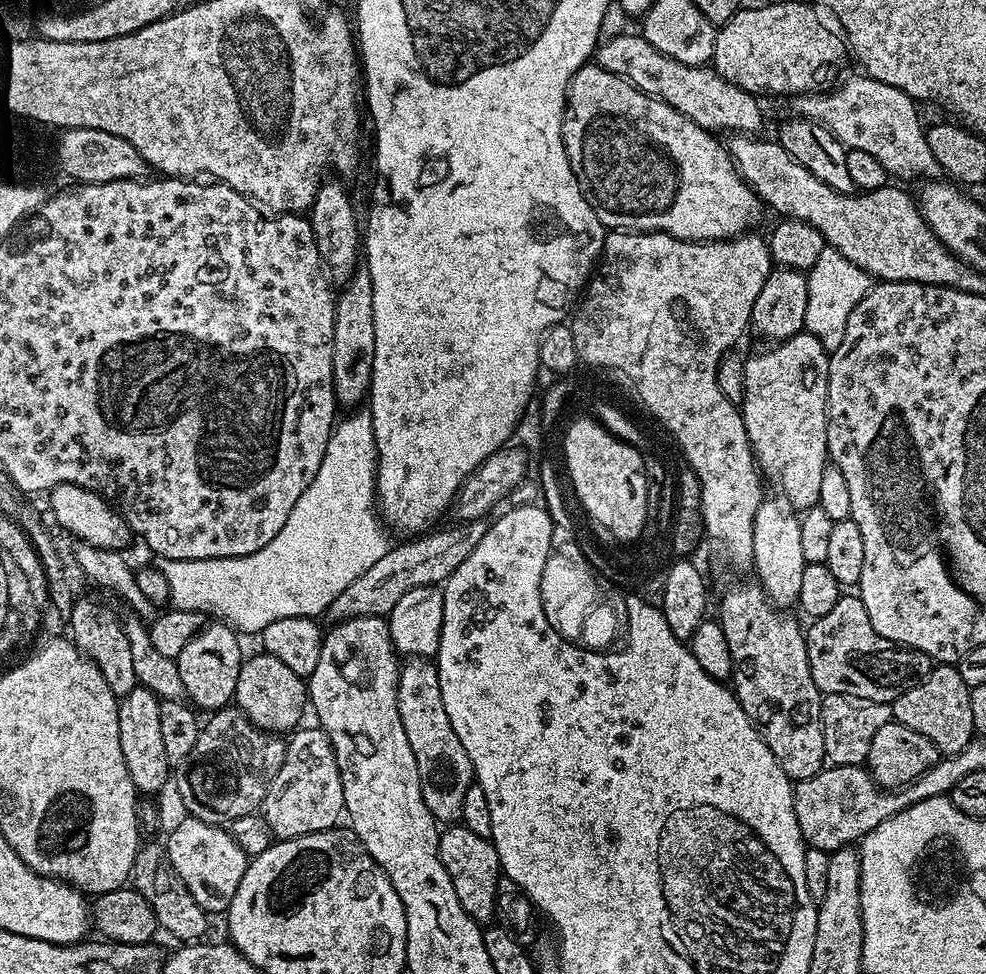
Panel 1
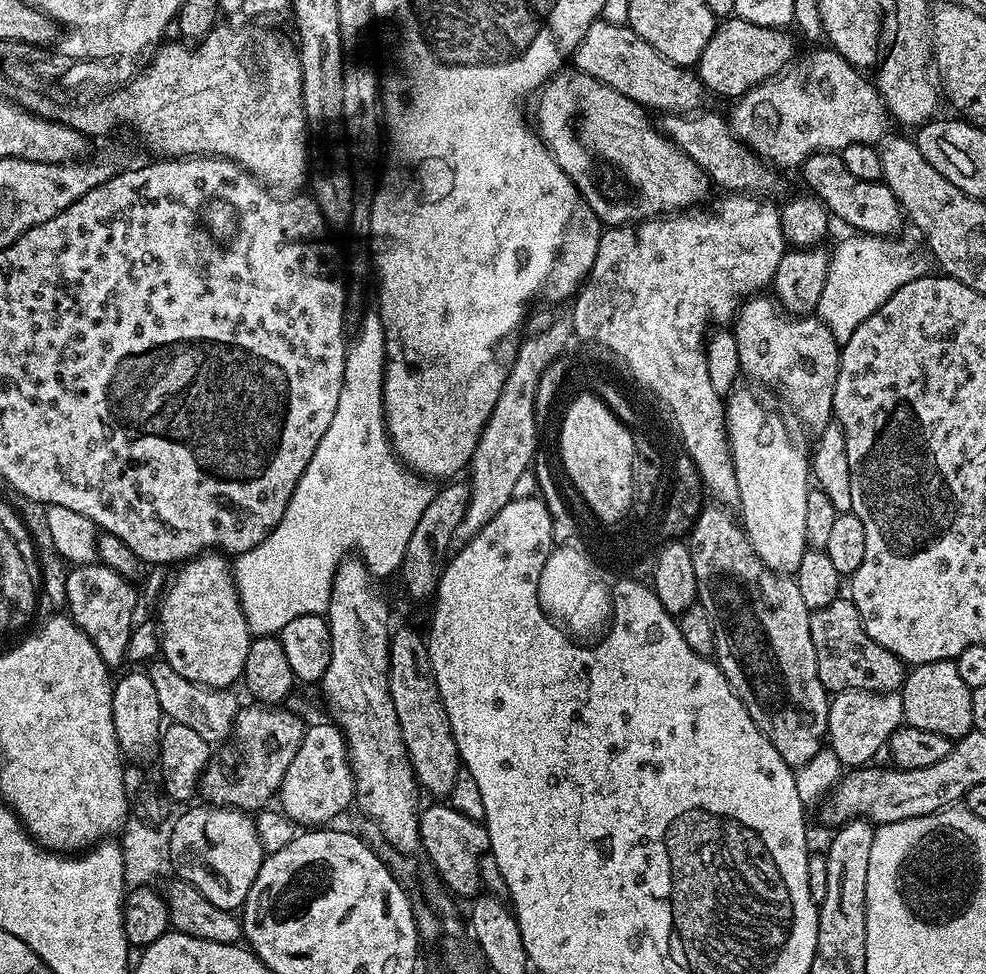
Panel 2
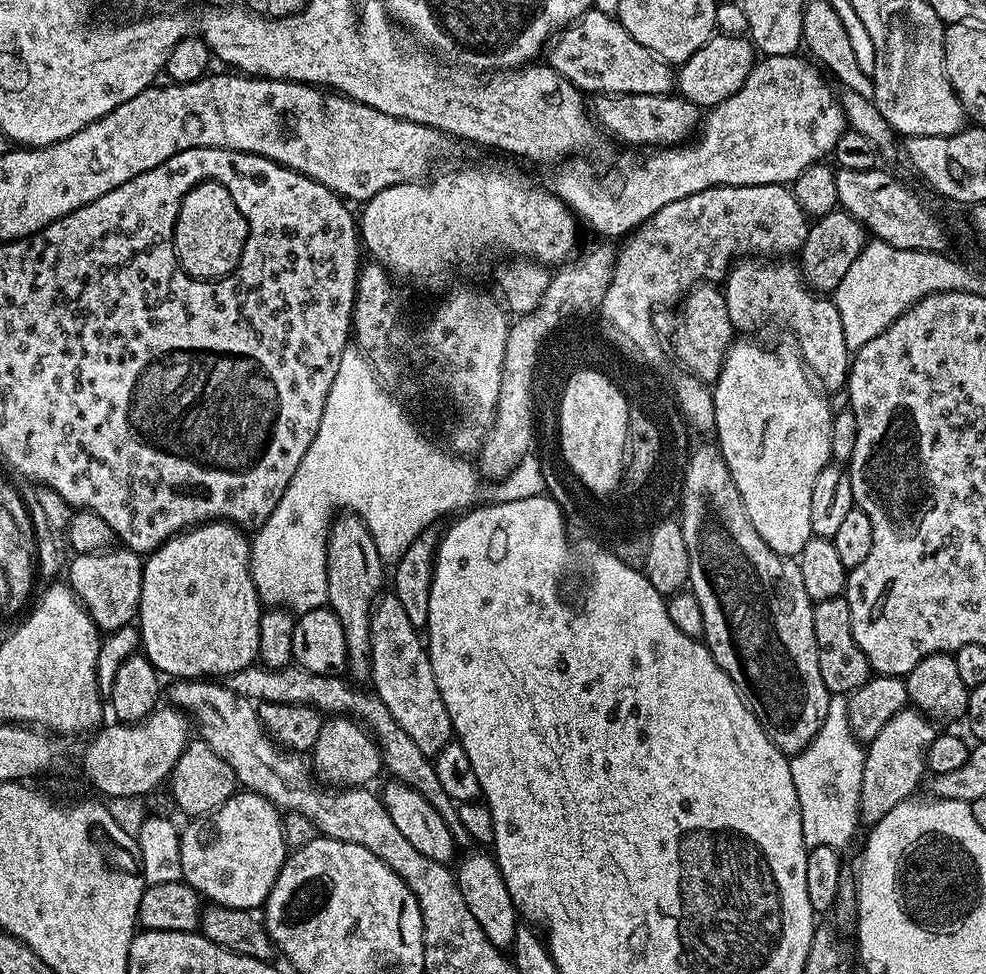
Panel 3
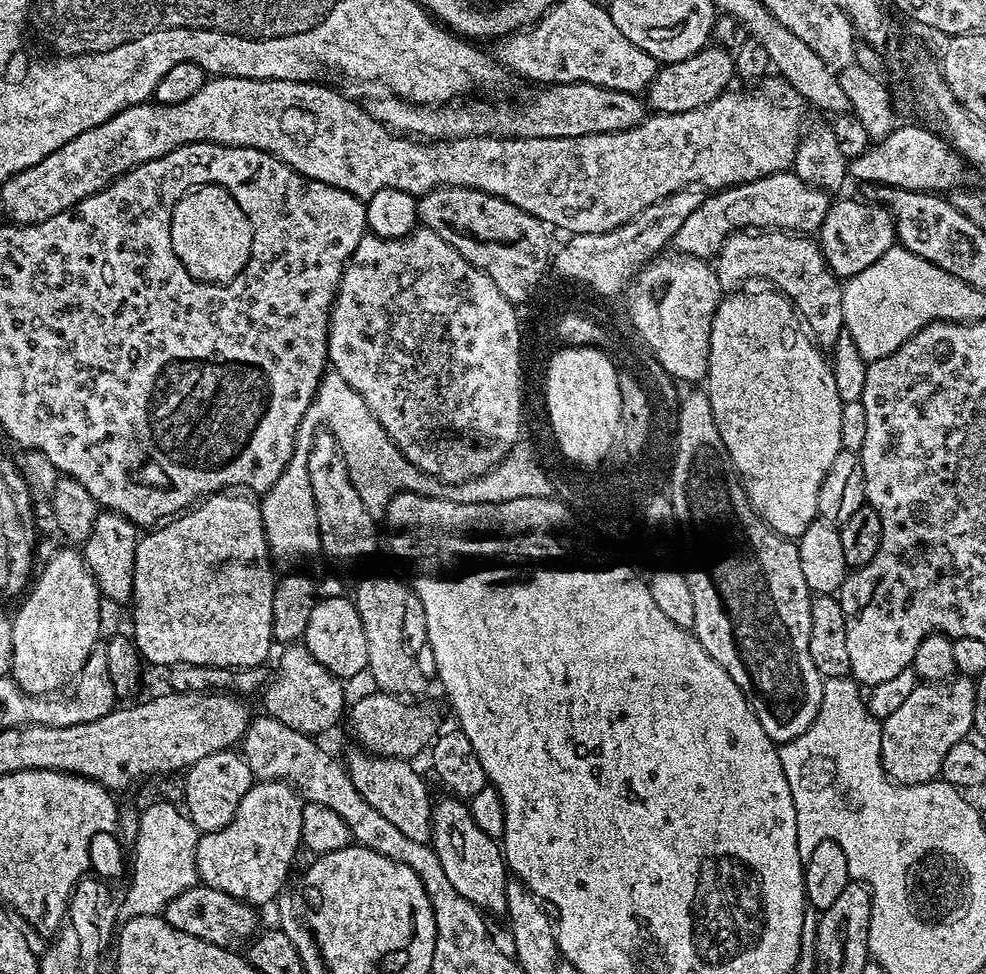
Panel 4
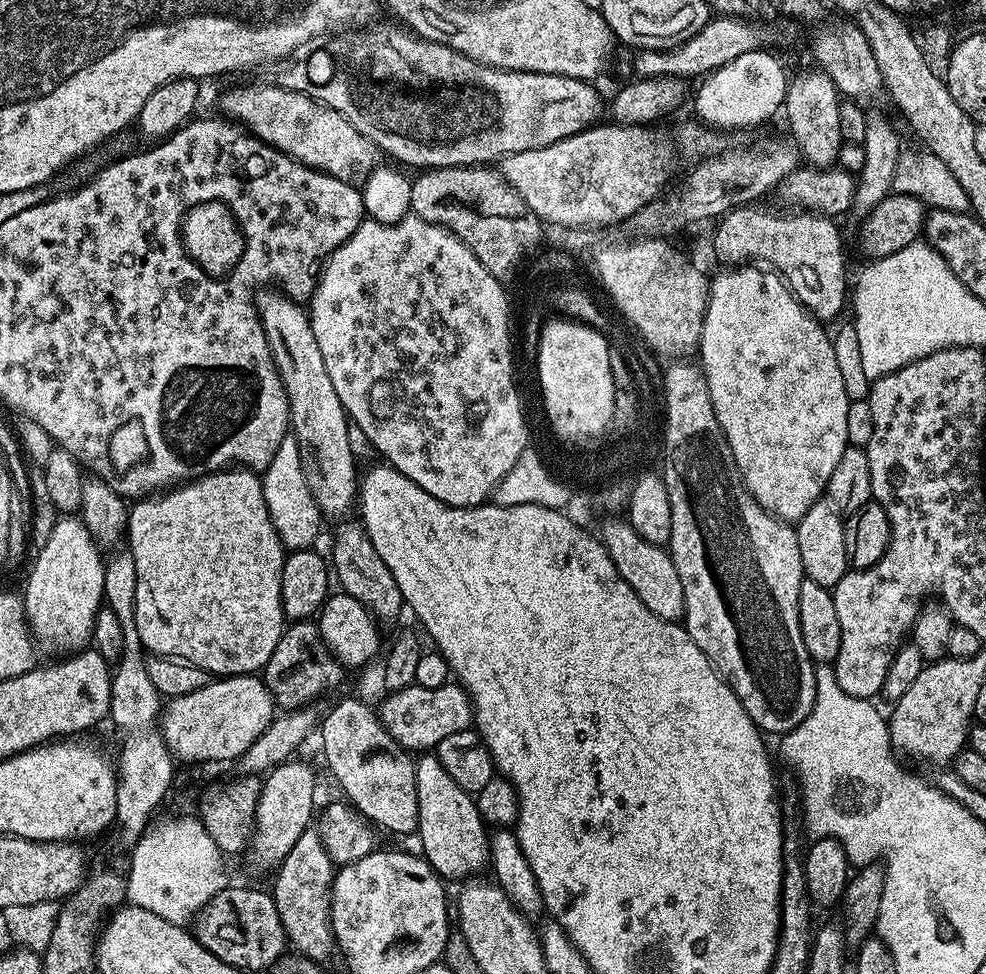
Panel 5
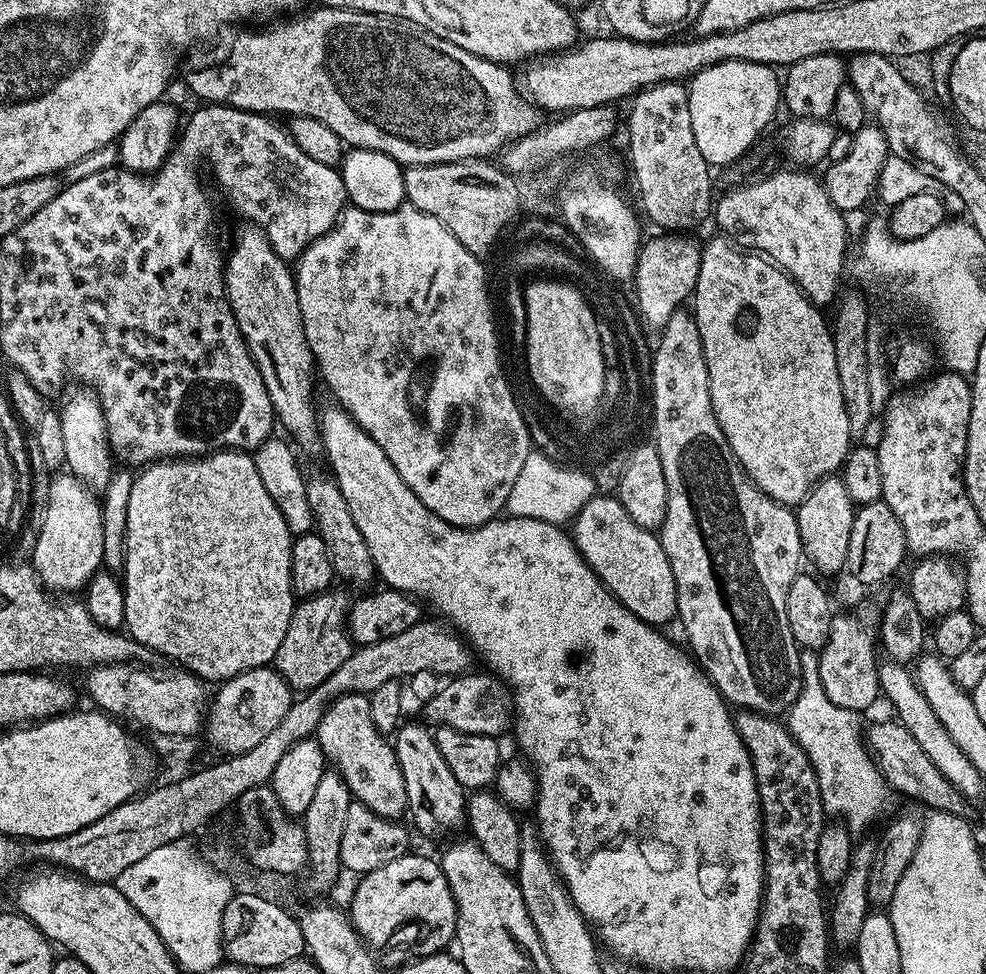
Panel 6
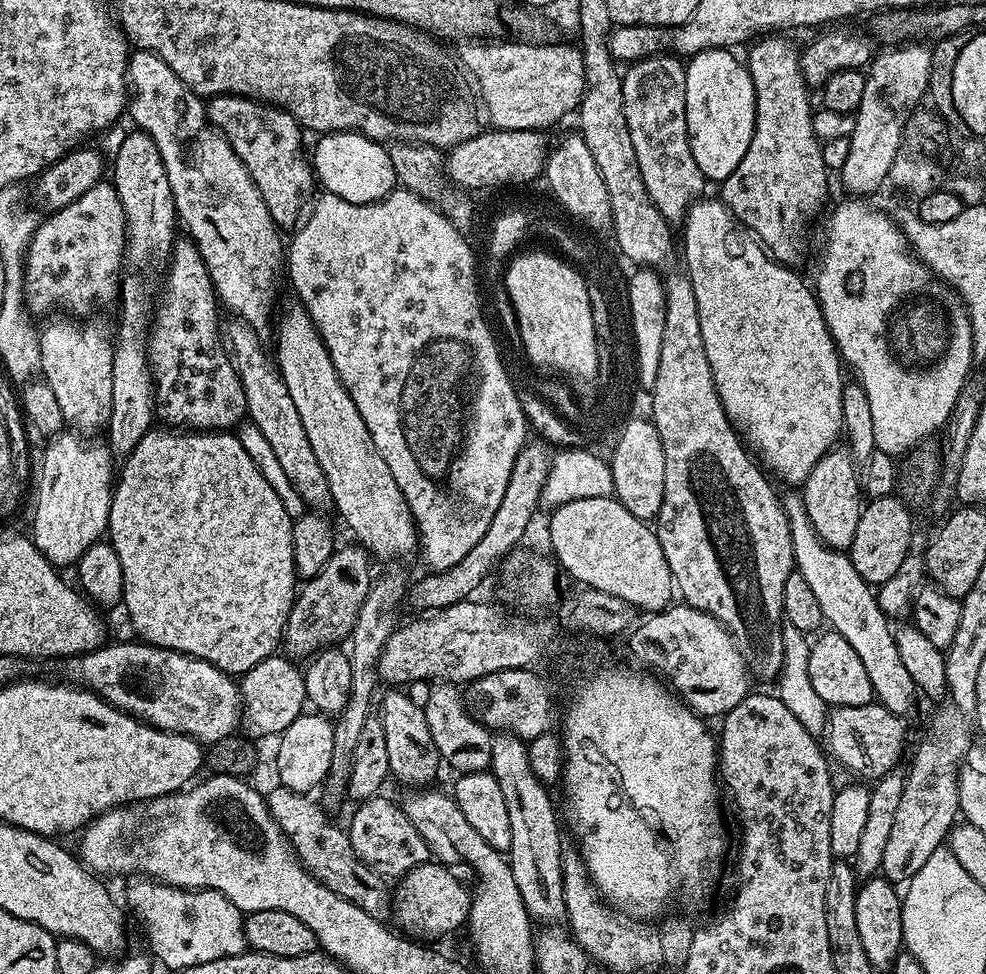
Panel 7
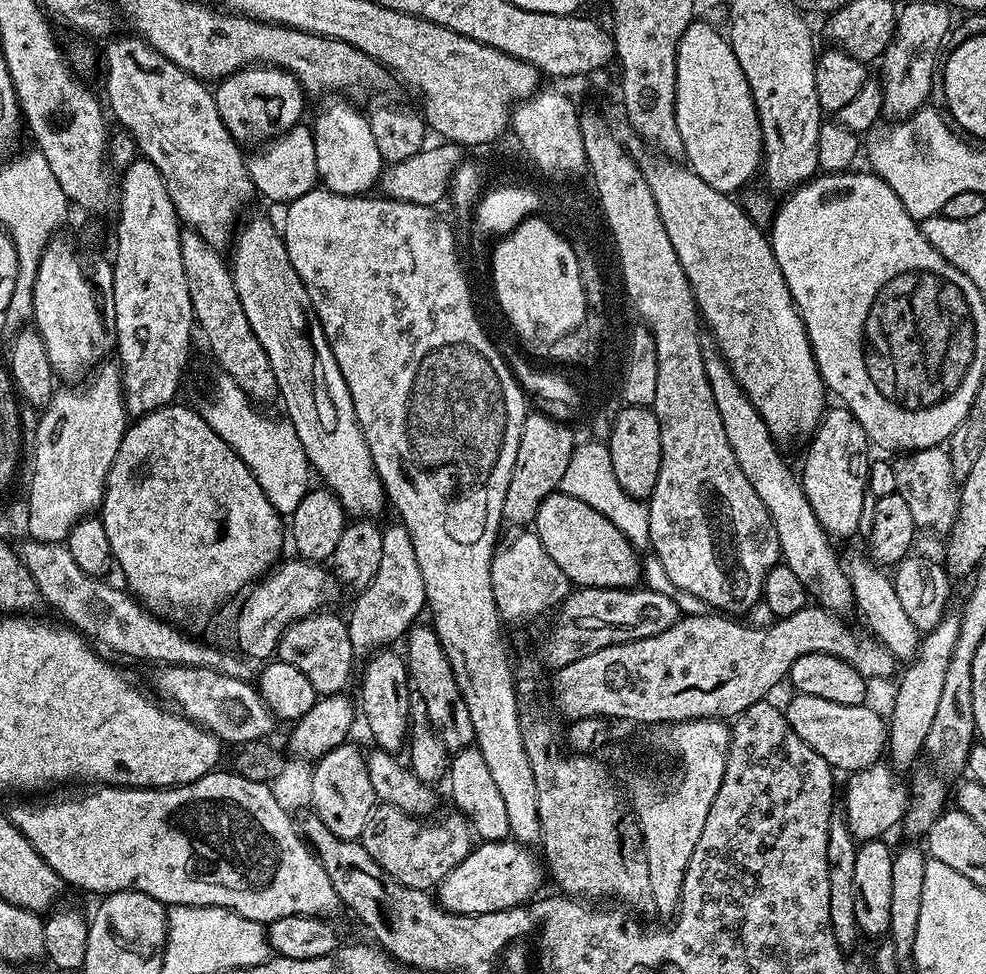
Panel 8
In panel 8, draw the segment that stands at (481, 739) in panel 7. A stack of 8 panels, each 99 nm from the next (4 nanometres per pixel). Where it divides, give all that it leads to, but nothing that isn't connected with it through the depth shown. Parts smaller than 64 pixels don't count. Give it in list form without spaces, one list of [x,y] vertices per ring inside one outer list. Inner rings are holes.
[[[417,623],[406,633],[406,641],[408,640],[408,652],[406,651],[408,679],[415,695],[424,700],[430,725],[445,749],[450,752],[457,752],[471,747],[475,743],[476,736],[470,719],[470,710],[466,710],[466,702],[462,698],[454,678],[454,670],[446,658],[444,647],[440,645],[440,639],[435,628],[427,623],[424,623],[425,625],[422,623]]]

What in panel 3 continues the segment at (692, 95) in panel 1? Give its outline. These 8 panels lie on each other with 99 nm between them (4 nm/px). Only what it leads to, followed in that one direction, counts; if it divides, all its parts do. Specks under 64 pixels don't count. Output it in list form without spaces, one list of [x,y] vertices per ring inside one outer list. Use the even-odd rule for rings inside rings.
[[[595,10],[585,12],[551,41],[546,63],[585,94],[669,94],[674,88],[673,65],[634,42],[619,20]]]

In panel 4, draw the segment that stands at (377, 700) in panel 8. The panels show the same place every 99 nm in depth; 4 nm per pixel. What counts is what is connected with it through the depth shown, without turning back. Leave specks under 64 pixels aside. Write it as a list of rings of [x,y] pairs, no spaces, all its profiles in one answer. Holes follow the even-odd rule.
[[[452,794],[445,797],[445,800],[437,799],[433,803],[430,841],[432,849],[438,854],[438,862],[442,862],[442,871],[466,902],[489,917],[503,917],[507,910],[506,886],[510,879],[508,866],[504,863],[504,849],[487,832],[478,830],[471,807],[463,799],[457,799]]]

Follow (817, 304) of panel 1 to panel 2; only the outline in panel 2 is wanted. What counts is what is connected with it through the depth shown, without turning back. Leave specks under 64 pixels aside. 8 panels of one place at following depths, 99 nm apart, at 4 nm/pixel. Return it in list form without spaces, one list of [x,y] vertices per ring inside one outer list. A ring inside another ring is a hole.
[[[848,234],[844,241],[830,252],[826,286],[822,298],[818,298],[815,315],[824,323],[826,330],[834,334],[837,344],[850,342],[854,330],[870,318],[906,282],[915,280],[925,271],[924,264],[916,256],[907,256],[891,248],[887,239],[867,234]]]

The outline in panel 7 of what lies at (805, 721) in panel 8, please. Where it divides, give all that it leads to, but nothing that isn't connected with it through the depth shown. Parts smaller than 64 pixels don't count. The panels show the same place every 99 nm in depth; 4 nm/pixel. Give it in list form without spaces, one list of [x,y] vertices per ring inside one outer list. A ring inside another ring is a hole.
[[[873,702],[866,706],[833,707],[826,716],[824,742],[829,755],[834,760],[836,758],[844,767],[870,779],[870,782],[876,782],[901,763],[899,760],[904,752],[906,740],[906,730],[903,724],[901,717],[896,716],[890,710],[886,710],[883,704],[879,702]]]

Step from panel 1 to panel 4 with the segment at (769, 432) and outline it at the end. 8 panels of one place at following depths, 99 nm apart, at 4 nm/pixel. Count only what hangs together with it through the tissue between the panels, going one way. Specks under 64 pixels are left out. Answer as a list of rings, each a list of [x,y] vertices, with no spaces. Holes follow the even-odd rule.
[[[745,230],[734,232],[726,238],[719,254],[714,257],[716,277],[721,289],[731,294],[741,287],[740,280],[769,280],[771,287],[792,301],[801,321],[806,325],[817,345],[824,350],[832,350],[838,342],[839,332],[845,329],[842,314],[841,281],[828,268],[826,258],[822,254],[819,243],[811,235],[793,234],[783,230]]]

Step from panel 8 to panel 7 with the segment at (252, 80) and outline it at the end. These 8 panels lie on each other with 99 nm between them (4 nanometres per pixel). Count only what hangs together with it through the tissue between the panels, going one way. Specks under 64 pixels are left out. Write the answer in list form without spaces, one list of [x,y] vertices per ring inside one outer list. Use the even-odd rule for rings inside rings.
[[[213,96],[207,101],[206,107],[208,123],[226,137],[234,154],[238,154],[246,166],[274,222],[281,229],[295,229],[314,196],[314,169],[306,156],[300,153],[300,123],[285,108],[266,104],[250,96]]]

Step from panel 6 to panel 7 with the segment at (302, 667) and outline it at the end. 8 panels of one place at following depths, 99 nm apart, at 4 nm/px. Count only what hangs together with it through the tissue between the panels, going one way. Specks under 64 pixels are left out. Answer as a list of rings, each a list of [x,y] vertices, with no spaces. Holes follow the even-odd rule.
[[[355,543],[352,544],[345,548],[344,545],[337,547],[330,562],[326,562],[326,566],[322,566],[316,576],[307,577],[299,585],[282,637],[283,651],[289,657],[311,658],[329,646],[339,645],[339,640],[344,642],[349,639],[374,581],[373,561],[369,553]]]

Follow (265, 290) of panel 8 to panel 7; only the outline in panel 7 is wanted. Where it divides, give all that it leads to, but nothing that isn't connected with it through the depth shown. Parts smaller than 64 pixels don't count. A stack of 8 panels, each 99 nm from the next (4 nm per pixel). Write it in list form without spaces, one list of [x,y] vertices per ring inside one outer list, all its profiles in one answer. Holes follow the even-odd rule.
[[[303,306],[295,307],[285,310],[284,317],[276,328],[274,363],[280,377],[286,382],[286,390],[290,390],[290,398],[298,409],[298,418],[302,418],[302,427],[306,430],[306,438],[310,440],[310,446],[314,450],[314,458],[318,458],[318,466],[322,466],[322,474],[326,474],[335,511],[340,511],[340,516],[348,523],[349,530],[357,536],[355,539],[359,547],[371,553],[377,561],[380,559],[400,562],[396,560],[417,551],[416,520],[402,490],[398,490],[398,482],[394,482],[394,474],[390,474],[390,466],[386,466],[382,454],[378,454],[374,438],[370,438],[370,430],[366,430],[366,422],[362,422],[362,414],[358,414],[358,406],[354,406],[346,386],[342,386],[338,370],[334,370],[334,362],[318,330],[312,325],[308,311]]]

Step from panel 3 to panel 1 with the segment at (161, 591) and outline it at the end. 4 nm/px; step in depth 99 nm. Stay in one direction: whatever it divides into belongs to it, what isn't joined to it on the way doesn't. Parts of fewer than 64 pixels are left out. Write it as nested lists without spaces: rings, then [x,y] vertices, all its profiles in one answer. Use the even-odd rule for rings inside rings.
[[[223,622],[212,623],[201,628],[194,639],[182,646],[182,654],[178,654],[175,661],[178,666],[178,678],[182,678],[184,696],[197,709],[215,710],[229,707],[233,703],[238,686],[238,674],[242,663],[241,637]]]

